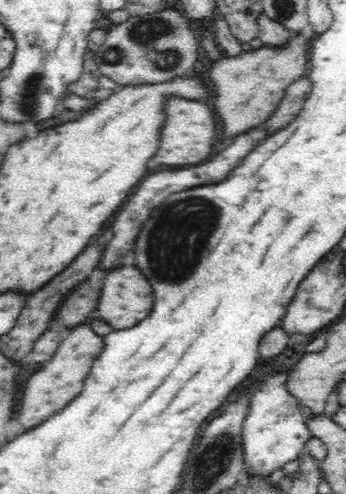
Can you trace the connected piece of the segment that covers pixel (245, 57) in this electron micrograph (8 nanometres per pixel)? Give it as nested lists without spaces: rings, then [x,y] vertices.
[[[309,30],[293,33],[286,46],[262,45],[253,51],[234,56],[223,55],[213,62],[209,79],[215,85],[215,111],[221,119],[223,137],[235,137],[257,126],[263,126],[277,105],[283,100],[286,89],[301,76],[305,76],[309,63]]]

